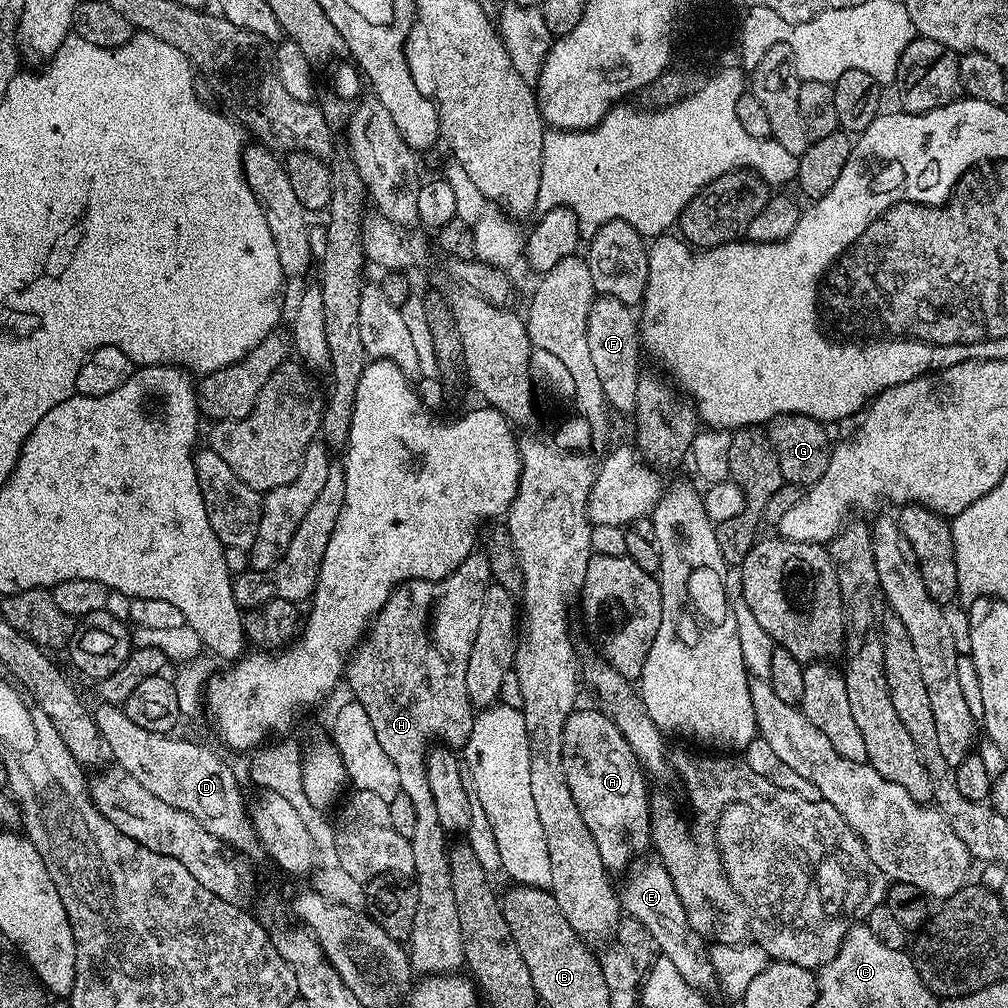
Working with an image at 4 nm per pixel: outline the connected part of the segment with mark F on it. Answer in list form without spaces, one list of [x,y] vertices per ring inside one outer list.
[[[599,295],[593,299],[587,315],[586,342],[609,407],[613,411],[631,413],[636,405],[637,378],[640,373],[638,358],[642,356],[638,322],[631,307],[609,296]]]

